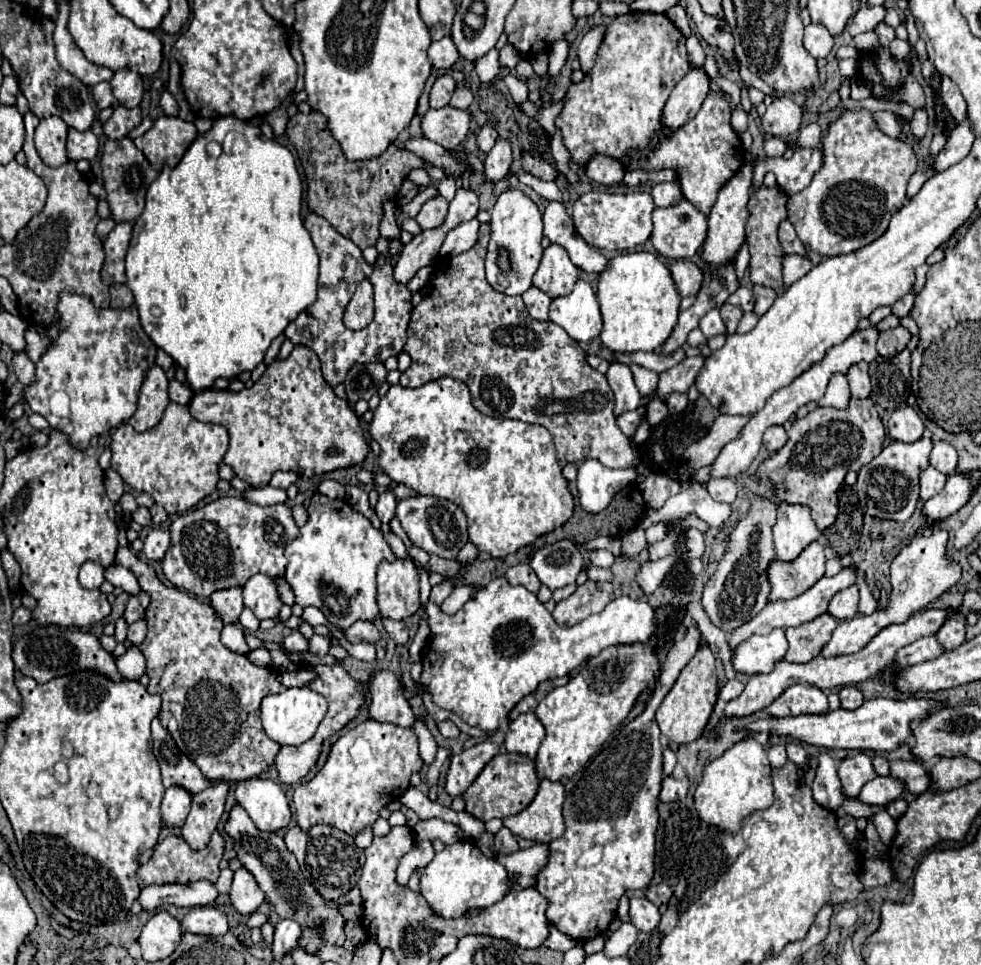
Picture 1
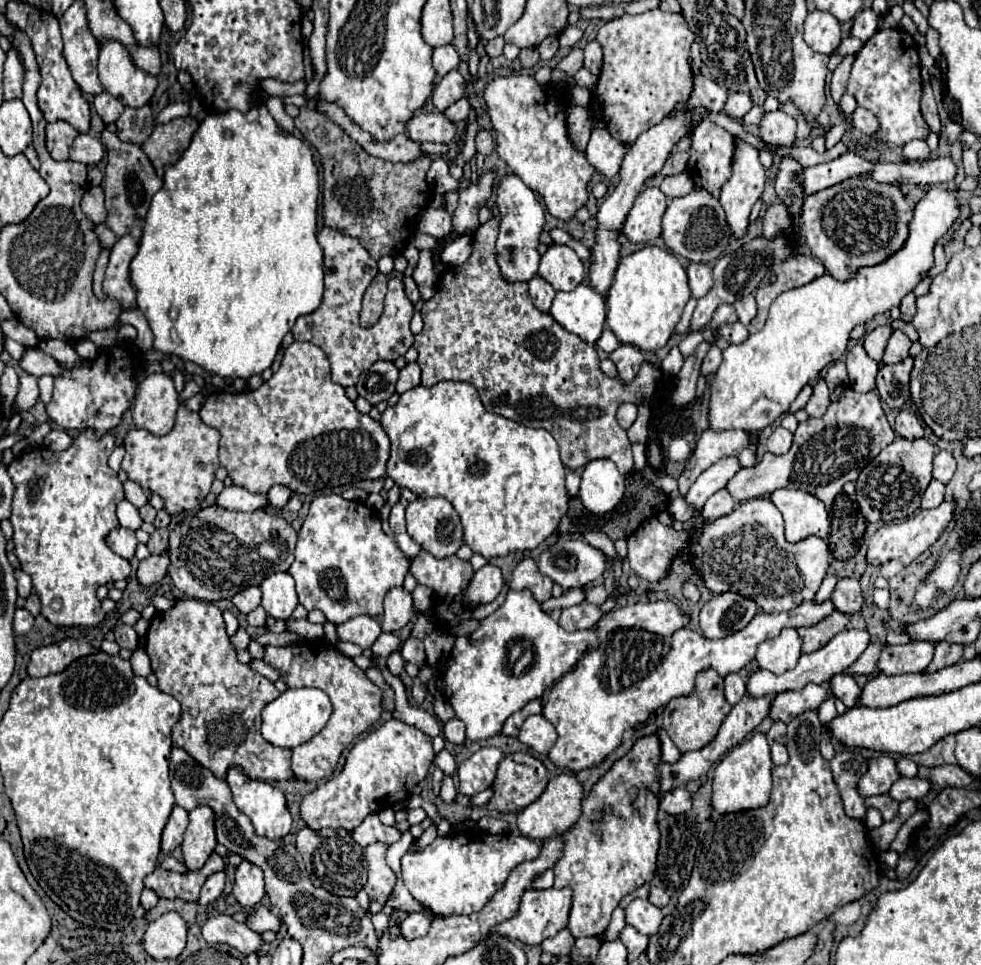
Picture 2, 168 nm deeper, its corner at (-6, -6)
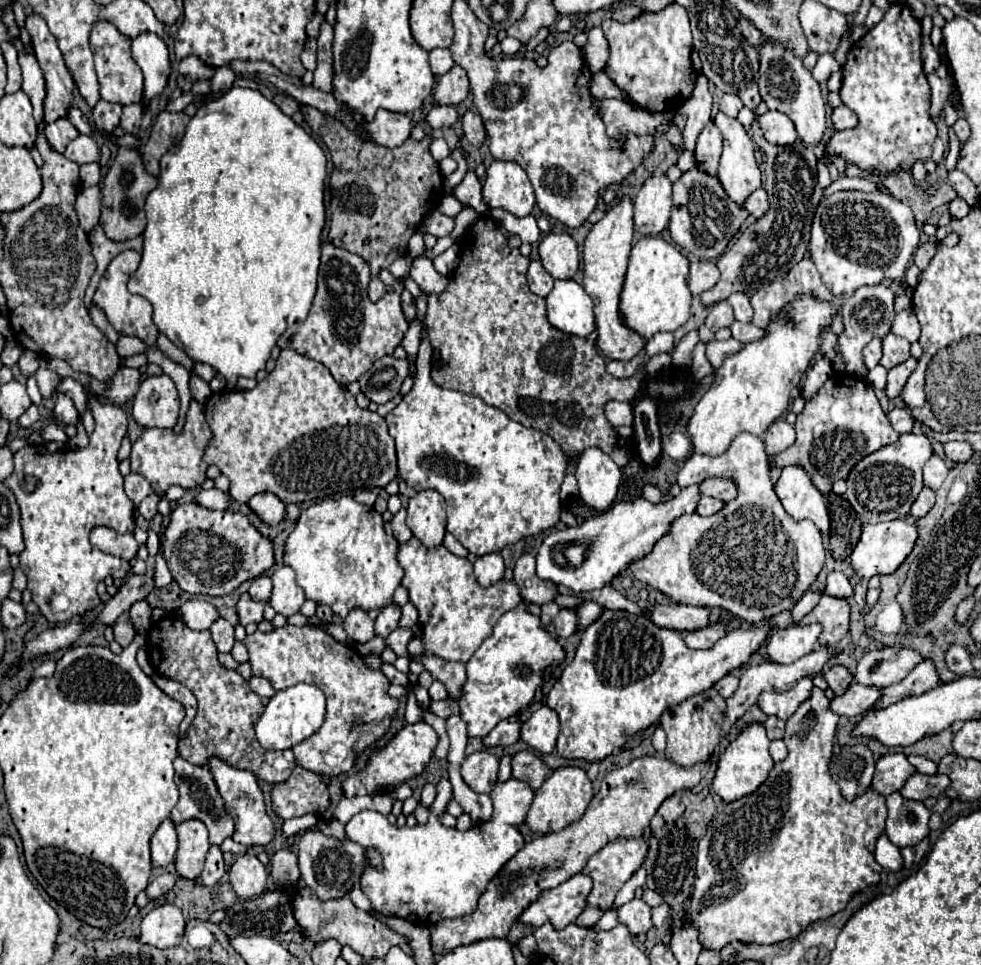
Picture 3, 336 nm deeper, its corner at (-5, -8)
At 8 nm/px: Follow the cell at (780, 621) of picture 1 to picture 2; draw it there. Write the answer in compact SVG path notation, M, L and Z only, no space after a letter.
M827 600L823 604L803 602L781 614L757 612L743 630L721 640L707 640L691 628L681 628L671 638L663 638L641 628L609 632L607 640L597 648L587 650L587 654L577 660L575 668L557 680L549 692L543 716L557 728L559 734L549 752L551 762L573 772L601 764L605 756L621 744L625 730L645 722L671 698L689 696L695 690L695 676L699 672L707 668L713 668L719 676L739 672L755 658L755 650L763 640L775 638L789 626L799 628L817 624L833 610L835 606Z

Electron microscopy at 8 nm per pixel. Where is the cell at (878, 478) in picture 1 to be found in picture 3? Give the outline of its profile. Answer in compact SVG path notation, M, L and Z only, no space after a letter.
M902 434L896 444L884 446L874 454L862 458L850 472L846 484L846 498L860 516L862 524L878 524L896 518L906 518L914 498L924 488L922 468L932 456L930 440L924 434Z

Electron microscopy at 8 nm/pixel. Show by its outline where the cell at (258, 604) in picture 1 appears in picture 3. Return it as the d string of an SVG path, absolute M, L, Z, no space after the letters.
M282 566L282 568L276 568L270 578L274 584L270 604L276 610L276 614L282 614L282 616L296 614L306 598L304 598L304 590L296 584L294 570L290 570L288 566Z

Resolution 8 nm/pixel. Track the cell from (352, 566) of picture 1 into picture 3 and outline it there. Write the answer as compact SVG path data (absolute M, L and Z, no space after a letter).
M350 496L338 500L328 498L302 510L296 528L286 540L284 564L296 572L296 582L306 592L308 600L330 606L332 612L340 618L346 618L346 614L354 608L370 612L388 606L404 574L402 566L398 566L398 542L392 536L388 538L388 534L384 532L382 516L372 506L358 504Z

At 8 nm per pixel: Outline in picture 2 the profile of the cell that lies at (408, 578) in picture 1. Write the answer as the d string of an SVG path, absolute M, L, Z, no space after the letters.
M393 588L385 596L385 612L381 620L383 632L397 632L405 628L409 622L413 622L415 610L413 610L413 598L403 588Z

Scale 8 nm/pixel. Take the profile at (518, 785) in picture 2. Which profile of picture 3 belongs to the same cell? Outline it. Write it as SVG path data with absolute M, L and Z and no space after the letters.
M518 752L512 756L512 778L526 782L532 790L538 790L552 770L532 752Z

